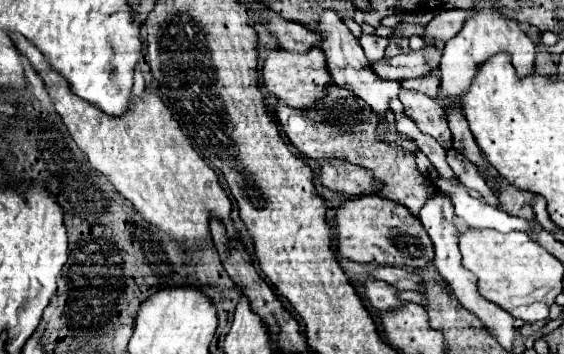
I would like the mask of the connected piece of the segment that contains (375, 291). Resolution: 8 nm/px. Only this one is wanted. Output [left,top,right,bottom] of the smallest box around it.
[364,279,402,311]

